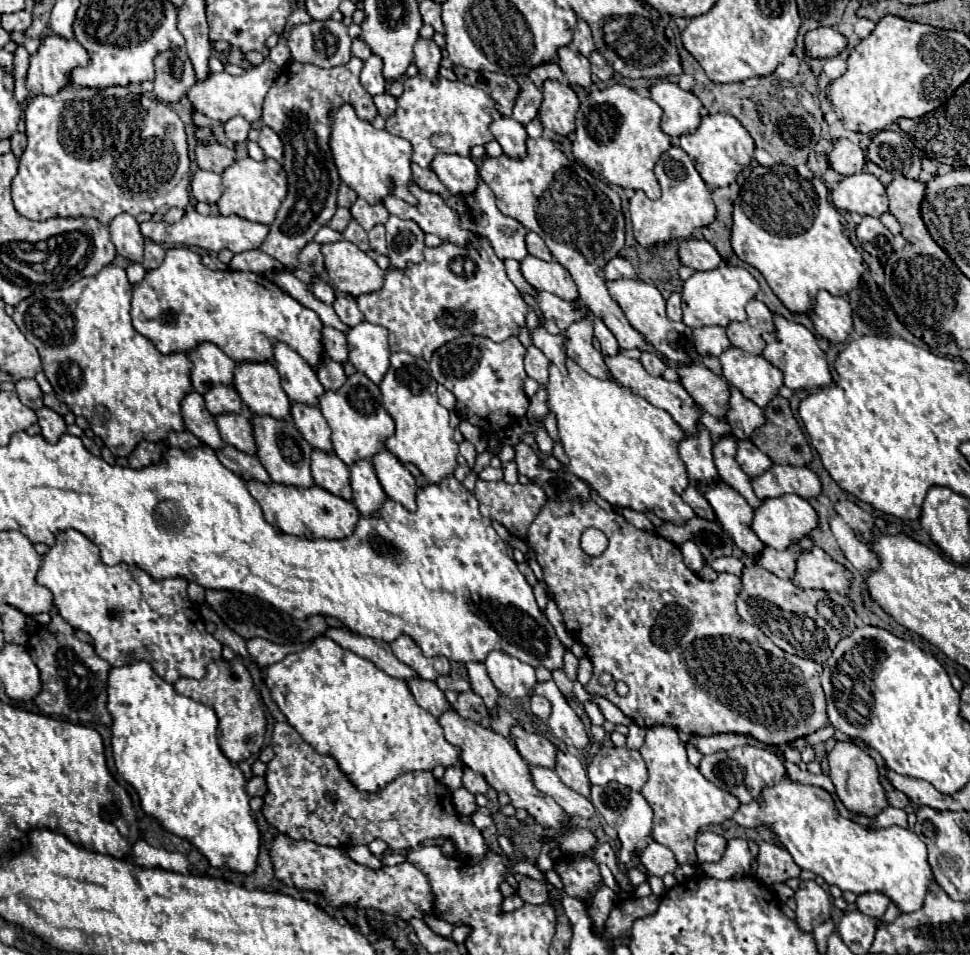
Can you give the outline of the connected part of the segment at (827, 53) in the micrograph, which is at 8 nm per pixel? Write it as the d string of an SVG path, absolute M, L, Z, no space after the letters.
M818 27L806 33L804 43L810 57L834 57L846 49L848 39L834 27Z

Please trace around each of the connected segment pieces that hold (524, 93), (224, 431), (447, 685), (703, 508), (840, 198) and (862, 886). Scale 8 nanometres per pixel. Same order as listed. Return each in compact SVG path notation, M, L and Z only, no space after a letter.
M516 75L514 79L516 79L518 87L520 87L520 93L518 93L518 99L516 99L516 105L514 105L512 119L516 119L518 123L526 125L536 117L538 107L542 103L542 93L532 83L532 79L528 75Z
M222 413L214 417L218 431L222 435L224 443L232 443L234 447L240 447L240 451L256 451L254 445L254 435L252 435L252 425L246 415L236 415L236 413Z
M438 675L438 679L434 679L434 683L446 691L446 689L452 689L456 693L464 693L464 691L472 691L472 685L466 677L460 677L460 675Z
M688 485L688 487L686 487L686 491L682 493L682 499L694 509L694 513L696 513L698 517L702 517L702 519L712 519L712 521L716 519L710 503L704 499L704 495L700 495L700 491L696 491L694 485Z
M856 173L844 177L830 191L836 209L858 215L880 217L888 211L888 195L884 185L870 173Z
M784 777L778 785L766 787L746 807L738 807L732 819L742 827L754 829L764 825L774 831L794 863L800 869L824 877L828 885L836 885L842 891L852 891L856 895L866 891L884 893L902 913L918 911L922 907L928 883L934 879L926 859L926 845L916 833L896 825L888 829L858 825L836 811L832 795L822 787Z

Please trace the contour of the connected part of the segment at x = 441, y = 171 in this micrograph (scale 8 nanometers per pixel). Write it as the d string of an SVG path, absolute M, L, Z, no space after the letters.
M434 155L430 169L448 187L450 193L468 193L476 189L476 165L470 157L462 155Z

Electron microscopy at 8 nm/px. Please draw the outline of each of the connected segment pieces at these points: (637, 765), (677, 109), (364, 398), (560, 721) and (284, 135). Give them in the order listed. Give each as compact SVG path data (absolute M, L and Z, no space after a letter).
M610 747L604 751L606 757L594 757L588 767L590 783L608 785L610 781L618 781L634 791L640 791L648 781L642 755L628 747Z
M658 79L650 87L650 99L662 107L662 131L670 137L692 133L700 125L702 103L692 91L684 91L668 79Z
M356 371L354 375L346 377L346 383L338 391L326 391L320 397L318 405L332 429L334 453L348 465L356 459L372 459L386 441L386 437L394 431L392 417L384 411L380 403L378 385L374 385L364 373Z
M552 679L550 681L538 681L532 689L532 695L542 695L552 703L554 713L550 715L548 725L558 739L562 739L566 745L574 745L578 749L586 747L588 735L584 731L584 725L578 719L578 715L574 713L574 709L568 705L566 697L560 693L560 689L556 687L556 683Z
M352 57L346 65L332 69L292 61L288 67L284 67L284 77L280 73L276 83L270 87L264 101L262 121L274 129L284 143L282 165L288 173L288 195L280 205L274 223L270 225L270 233L260 249L278 259L284 267L296 267L300 249L312 241L318 229L336 213L336 191L340 177L328 147L330 111L344 103L352 103L358 117L366 121L372 121L378 113L376 105L372 103L372 95L368 95L360 83L360 71L362 61L358 57Z

